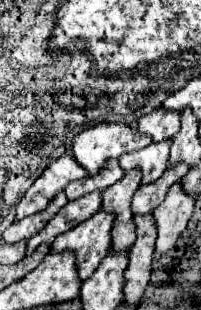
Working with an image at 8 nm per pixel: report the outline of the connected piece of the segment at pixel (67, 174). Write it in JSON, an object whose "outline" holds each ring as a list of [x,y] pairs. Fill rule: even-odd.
{"outline":[[[63,154],[61,158],[53,160],[43,174],[31,184],[31,188],[25,192],[23,200],[17,206],[17,220],[23,220],[43,208],[47,208],[47,204],[51,202],[51,198],[63,190],[69,182],[85,178],[87,172],[83,172],[83,168],[79,168],[79,164],[75,164],[75,158],[71,154]]]}

